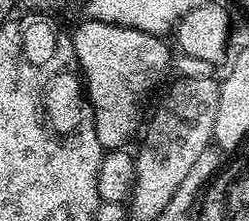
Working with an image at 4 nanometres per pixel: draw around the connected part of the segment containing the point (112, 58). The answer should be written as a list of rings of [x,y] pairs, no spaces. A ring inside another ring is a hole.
[[[93,18],[84,20],[76,31],[73,29],[70,37],[74,56],[78,56],[80,72],[84,76],[88,103],[94,112],[98,144],[106,152],[127,147],[127,142],[132,137],[135,139],[141,129],[140,109],[144,106],[144,97],[163,80],[172,62],[173,51],[170,46],[168,51],[163,37]]]

